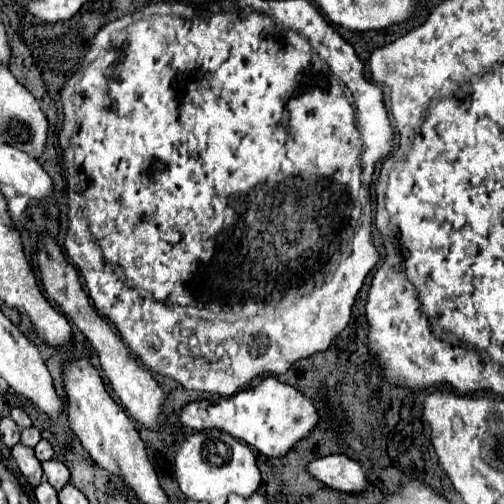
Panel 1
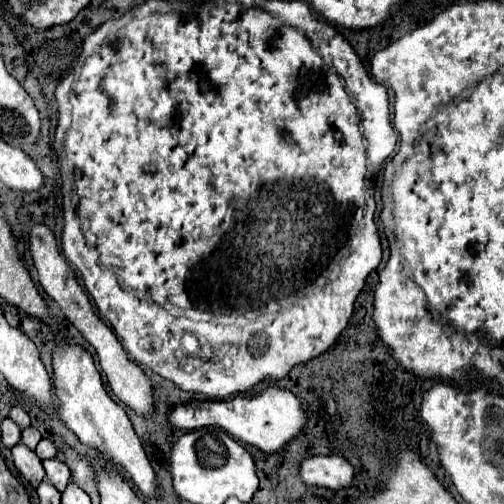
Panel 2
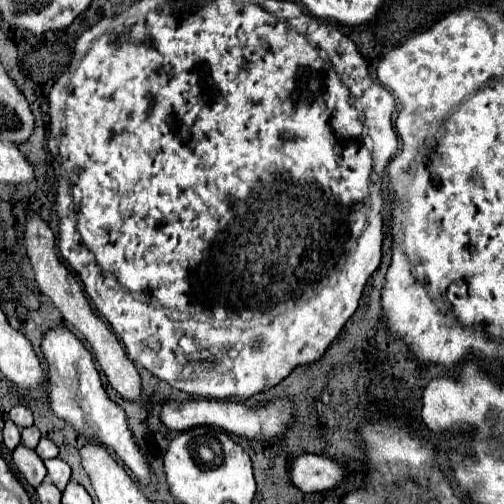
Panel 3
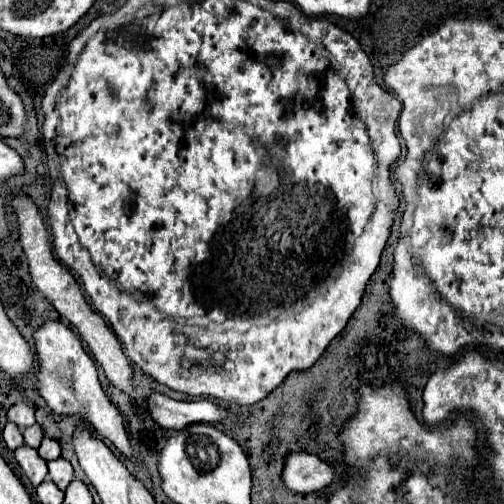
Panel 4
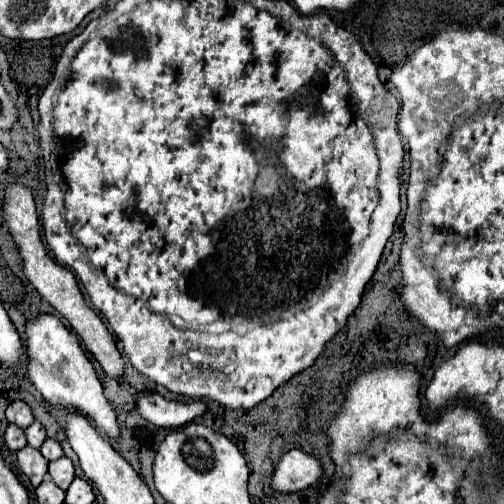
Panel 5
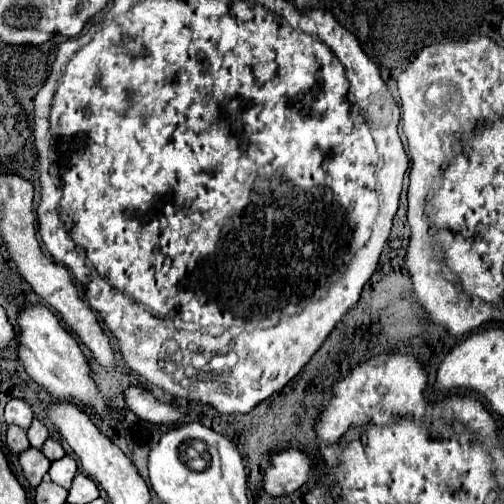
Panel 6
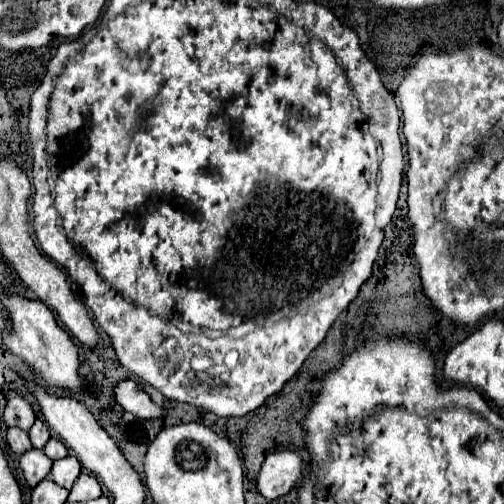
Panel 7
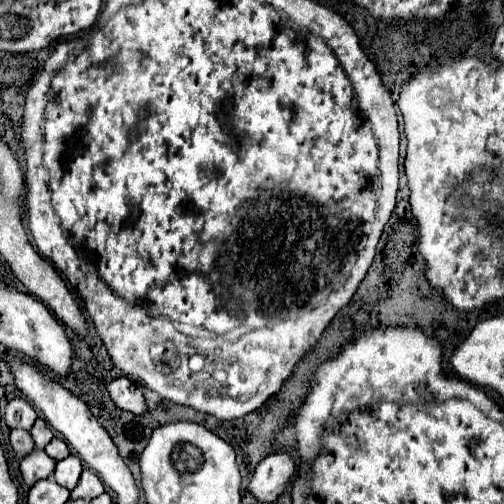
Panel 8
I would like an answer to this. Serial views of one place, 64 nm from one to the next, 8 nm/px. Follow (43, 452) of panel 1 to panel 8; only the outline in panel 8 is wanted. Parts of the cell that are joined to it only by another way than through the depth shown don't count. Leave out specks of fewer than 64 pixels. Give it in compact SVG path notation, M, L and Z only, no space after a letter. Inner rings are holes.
M54 438L54 440L48 442L48 446L46 446L46 454L48 454L50 458L54 458L54 460L62 460L62 458L66 458L70 452L68 452L68 446L66 446L64 440Z

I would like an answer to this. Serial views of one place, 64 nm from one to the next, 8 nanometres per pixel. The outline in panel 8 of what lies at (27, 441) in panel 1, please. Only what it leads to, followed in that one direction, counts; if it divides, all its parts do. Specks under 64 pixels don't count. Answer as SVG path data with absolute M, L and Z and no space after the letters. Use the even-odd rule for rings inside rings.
M38 418L38 420L34 422L34 426L32 426L30 434L32 434L32 438L34 438L36 448L44 448L44 446L54 438L52 430L48 428L48 424L46 424L42 418Z

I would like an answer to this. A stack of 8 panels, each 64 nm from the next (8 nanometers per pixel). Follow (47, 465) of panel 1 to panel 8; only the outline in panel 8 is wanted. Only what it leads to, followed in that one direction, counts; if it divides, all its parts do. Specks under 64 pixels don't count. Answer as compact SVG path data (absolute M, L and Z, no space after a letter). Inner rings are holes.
M68 456L60 462L56 462L56 470L54 470L54 478L60 486L72 490L80 478L82 472L82 462L78 456Z

